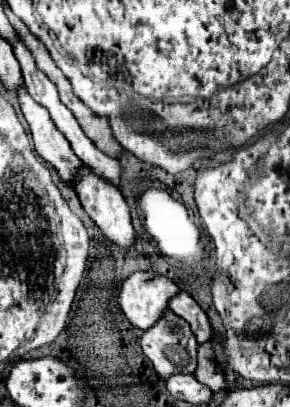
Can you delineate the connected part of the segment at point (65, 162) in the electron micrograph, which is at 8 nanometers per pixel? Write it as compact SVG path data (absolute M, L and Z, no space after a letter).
M24 85L18 87L18 101L20 101L20 109L24 113L24 119L30 125L32 131L32 139L34 139L34 147L36 153L48 161L50 165L54 165L58 169L58 175L72 185L72 175L76 171L76 167L80 167L80 159L74 155L70 143L66 141L66 137L56 129L54 121L50 119L50 113L46 111L46 107L38 105L26 91Z

